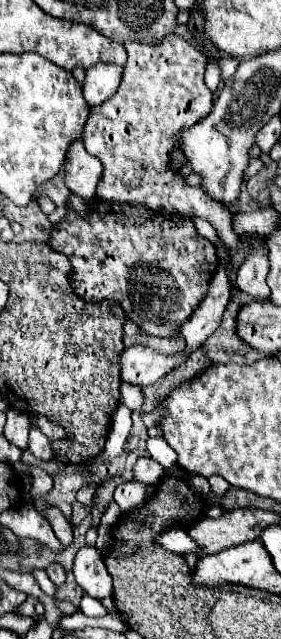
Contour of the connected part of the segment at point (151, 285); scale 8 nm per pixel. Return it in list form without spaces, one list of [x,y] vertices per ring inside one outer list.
[[[98,199],[98,203],[92,205],[86,215],[78,215],[76,211],[68,209],[66,217],[52,227],[48,245],[70,259],[70,287],[82,301],[118,301],[126,317],[144,333],[154,337],[180,335],[180,325],[206,297],[210,275],[218,265],[212,243],[196,233],[196,227],[188,215],[154,211],[150,207],[142,207],[140,203],[116,205]]]

